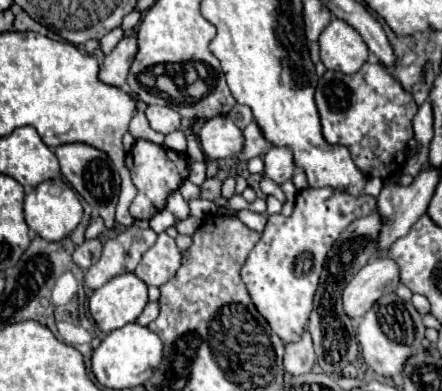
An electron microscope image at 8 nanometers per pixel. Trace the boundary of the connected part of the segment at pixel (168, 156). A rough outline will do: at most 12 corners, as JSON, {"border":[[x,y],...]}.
{"border":[[136,140],[126,154],[138,194],[130,214],[150,220],[190,174],[182,154]]}

